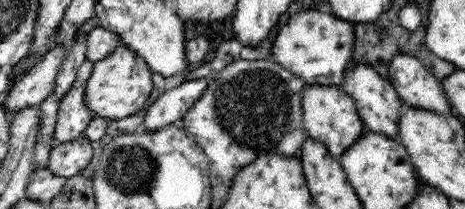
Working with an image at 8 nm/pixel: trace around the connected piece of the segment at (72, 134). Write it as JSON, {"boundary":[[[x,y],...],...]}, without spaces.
{"boundary":[[[86,58],[78,68],[73,86],[66,91],[65,98],[60,100],[53,146],[79,139],[91,123],[94,114],[90,113],[85,100],[85,84],[89,80],[91,70],[93,63]]]}

